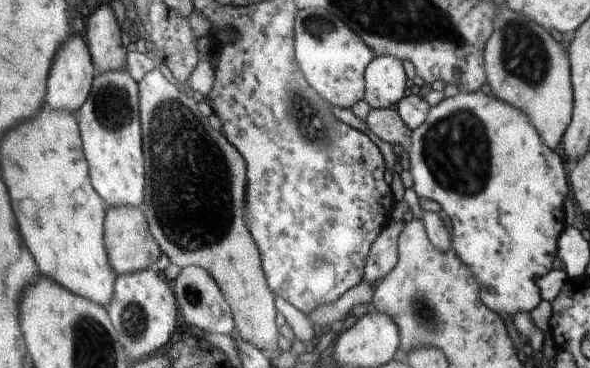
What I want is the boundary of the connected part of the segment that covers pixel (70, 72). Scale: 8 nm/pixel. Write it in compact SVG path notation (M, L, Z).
M73 37L69 41L63 41L63 45L57 49L49 69L47 78L47 95L45 103L55 111L67 111L67 113L78 113L87 101L89 94L92 93L93 60L91 59L90 49L85 47L85 43L79 37Z

